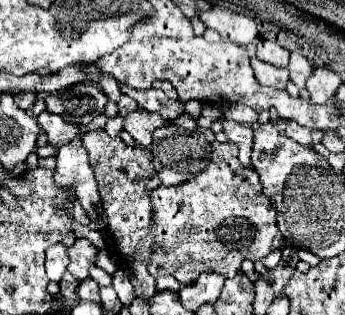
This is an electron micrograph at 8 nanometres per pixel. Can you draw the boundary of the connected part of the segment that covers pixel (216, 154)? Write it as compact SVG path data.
M214 142L214 146L212 146L212 156L210 156L210 164L208 164L200 174L196 174L194 178L190 178L190 180L186 180L186 182L182 182L182 184L176 184L176 186L158 186L156 190L152 190L150 198L152 198L152 238L154 238L154 246L152 246L152 256L150 256L150 260L148 260L148 272L150 272L154 278L156 278L156 276L166 276L166 274L170 274L170 276L174 276L182 286L192 284L202 272L216 272L216 274L222 274L222 276L226 276L226 278L234 278L234 276L238 274L240 262L242 262L244 258L248 258L248 260L252 260L252 262L254 262L254 260L262 260L266 254L270 254L270 250L288 246L288 244L284 242L284 236L282 236L280 228L278 228L278 212L276 212L272 200L270 200L268 196L264 196L262 184L260 184L260 180L258 180L258 174L256 174L252 168L246 168L246 166L240 164L240 160L238 160L238 146L236 146L234 142L226 142L226 144Z

